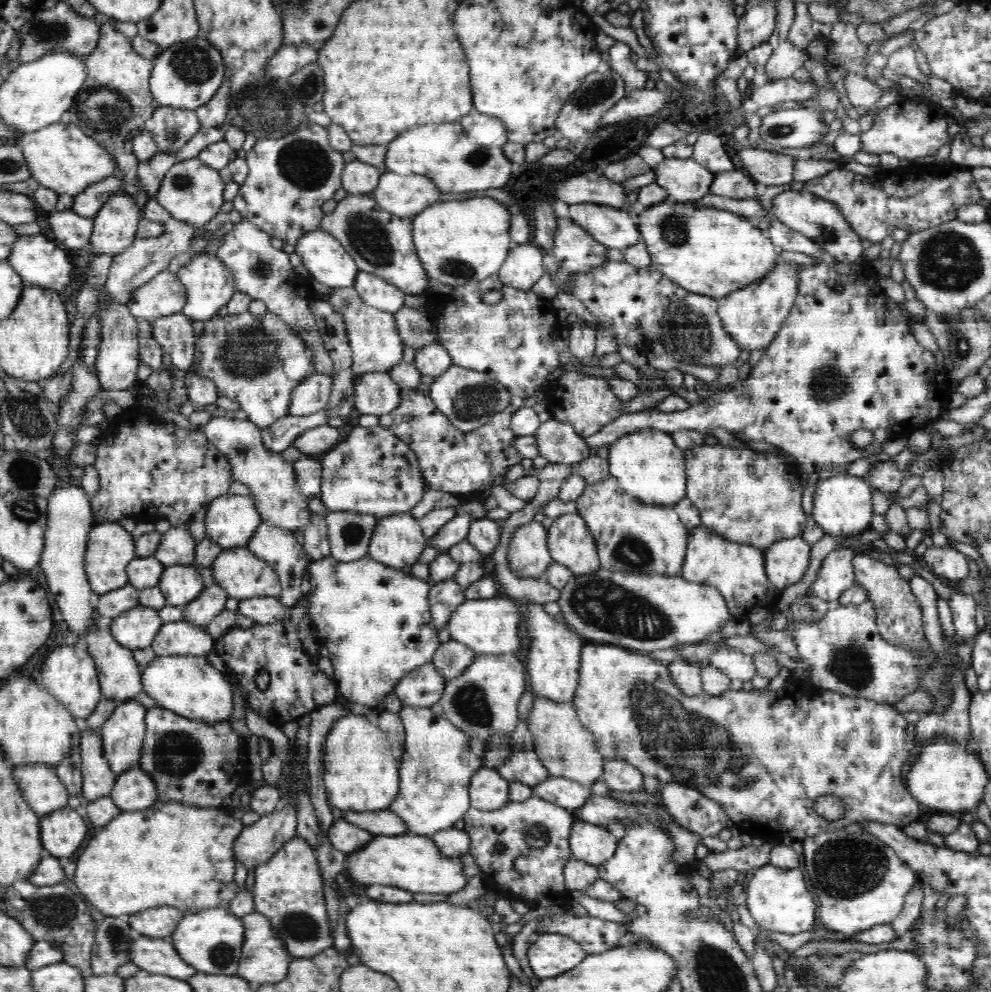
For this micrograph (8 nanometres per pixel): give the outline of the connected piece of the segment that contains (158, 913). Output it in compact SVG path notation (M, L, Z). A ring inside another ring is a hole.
M166 905L131 914L129 923L136 935L166 939L173 935L183 916L182 911Z

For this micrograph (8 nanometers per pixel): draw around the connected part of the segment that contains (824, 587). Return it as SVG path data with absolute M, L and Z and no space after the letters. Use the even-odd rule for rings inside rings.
M852 547L838 548L837 551L826 556L818 570L816 580L812 582L810 594L834 605L845 594L845 591L856 583L854 557Z

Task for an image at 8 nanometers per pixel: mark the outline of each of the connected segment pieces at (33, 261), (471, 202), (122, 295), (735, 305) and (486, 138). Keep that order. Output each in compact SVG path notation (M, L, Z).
M43 234L20 236L6 262L12 265L23 282L51 288L58 294L72 282L72 260Z
M492 198L438 201L412 218L413 241L427 275L452 287L496 275L512 250L510 212Z
M172 218L163 225L164 231L158 237L137 238L133 244L130 244L125 251L113 259L110 274L108 274L105 284L105 296L109 298L109 302L127 304L136 288L140 288L142 284L146 284L148 280L154 278L160 272L170 268L170 260L174 260L180 254L193 252L192 245L190 245L194 238L192 226L187 226L187 223Z
M779 257L777 266L760 282L718 299L717 313L722 326L742 350L766 349L777 338L778 331L784 327L794 306L798 266L794 262L786 263Z
M473 109L469 115L466 115L460 120L462 127L466 129L466 132L475 140L476 143L482 146L491 146L492 144L497 147L502 147L508 140L508 128L506 124L499 118L482 114L476 109Z

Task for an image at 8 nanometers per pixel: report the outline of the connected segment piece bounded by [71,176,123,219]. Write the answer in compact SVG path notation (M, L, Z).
M120 176L104 179L97 186L90 187L82 195L74 197L71 210L84 218L92 219L101 210L103 202L123 190L123 180Z

